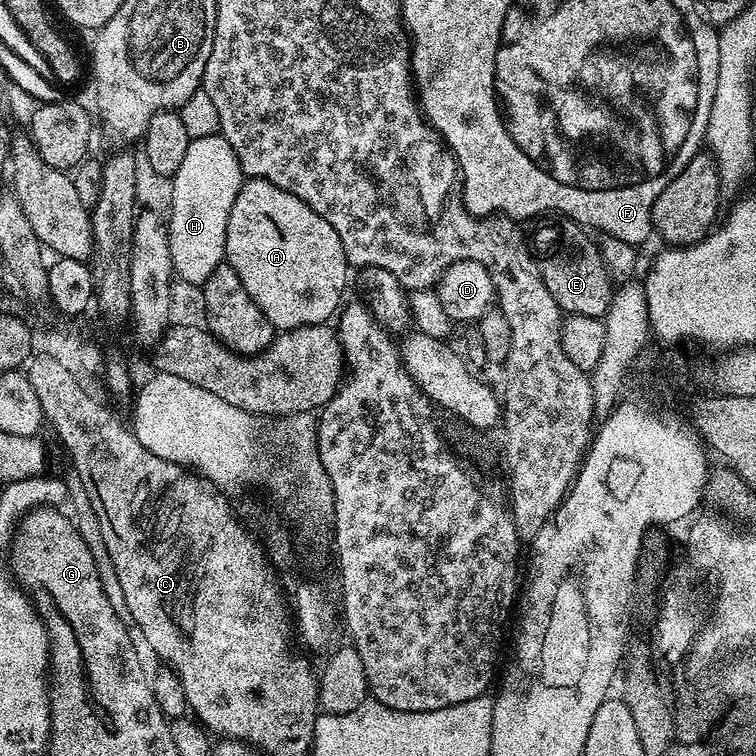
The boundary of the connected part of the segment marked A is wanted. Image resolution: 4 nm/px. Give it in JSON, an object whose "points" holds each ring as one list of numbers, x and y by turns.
{"points":[[245,179,238,190,226,225,224,259,234,274,238,274,238,282,246,286,246,294,254,298,254,306,258,306,258,310,262,310,262,314,266,314,272,323,273,329,280,332,315,324,327,325,339,313,345,299,343,296,348,288,350,265,346,250,342,250,342,238,334,226,330,226,326,218,314,214,302,198,294,198,294,194,265,180]]}

